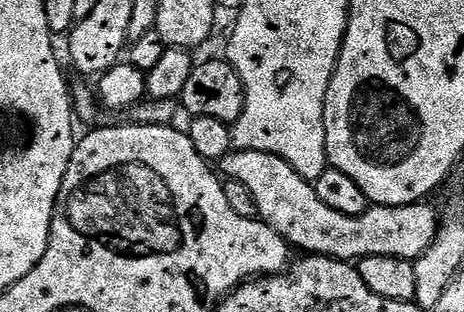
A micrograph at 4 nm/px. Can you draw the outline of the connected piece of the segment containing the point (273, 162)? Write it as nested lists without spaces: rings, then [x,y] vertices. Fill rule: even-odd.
[[[236,149],[228,154],[222,162],[224,168],[223,176],[230,181],[243,183],[250,195],[254,195],[254,203],[258,203],[260,212],[259,220],[265,221],[269,227],[280,237],[288,242],[289,246],[296,245],[308,255],[317,257],[337,257],[340,261],[355,262],[362,257],[370,255],[390,255],[398,259],[406,259],[415,262],[416,258],[424,254],[436,238],[438,228],[438,209],[432,203],[417,203],[415,205],[372,205],[360,217],[342,215],[342,211],[333,211],[318,199],[316,187],[313,182],[308,181],[286,159],[278,155],[270,155],[266,151],[250,151],[249,149]]]

